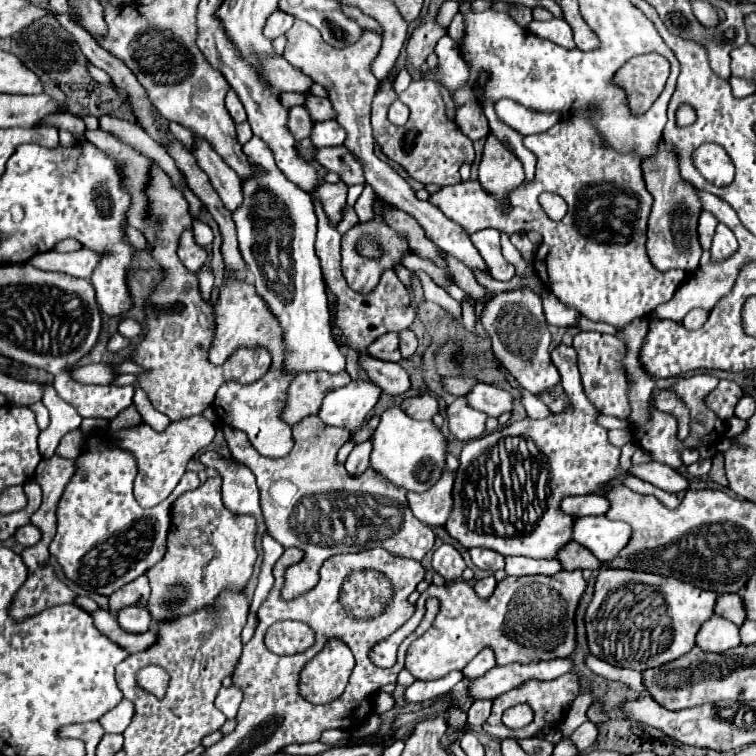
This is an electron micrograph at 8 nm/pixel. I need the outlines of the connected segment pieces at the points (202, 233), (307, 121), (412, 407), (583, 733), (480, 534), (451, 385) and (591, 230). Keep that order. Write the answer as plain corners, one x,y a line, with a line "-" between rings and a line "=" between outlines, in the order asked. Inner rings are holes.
193,220
193,236
195,236
195,242
199,246
209,246
213,242
213,232
207,224
203,224
201,220
=
293,106
289,110
289,130
293,132
293,136
297,140
309,138
313,124
315,124
315,120
309,116
309,110
305,110
303,106
=
411,396
401,402
401,408
415,420
431,420
439,412
439,400
435,396
=
591,722
581,724
581,726
579,726
579,728
573,732
571,740
577,744
579,752
589,750
589,748
595,744
595,740
597,740
597,726
593,726
=
561,344
551,352
551,360
561,374
561,384
565,388
569,408
543,420
525,418
521,422
509,424
493,434
467,442
461,452
461,466
453,488
455,506
445,528
465,548
483,546
497,550
503,556
555,558
559,550
567,542
571,542
573,522
577,520
575,514
567,514
561,510
561,500
565,496
589,496
603,492
611,480
627,476
627,472
619,466
621,450
607,440
607,430
597,424
599,410
589,402
583,392
575,350
=
449,376
449,378
443,378
443,386
447,392
455,394
455,396
465,396
469,394
469,390
477,384
475,378
465,378
465,376
=
569,118
569,122
557,122
557,126
549,128
547,132
525,136
525,146
537,156
537,172
533,182
525,182
517,186
509,196
507,204
509,210
503,212
499,202
493,194
485,192
478,180
460,182
445,186
439,192
431,194
429,202
435,204
447,218
461,224
467,234
473,234
481,228
497,228
499,232
525,232
537,230
543,236
541,248
535,252
535,270
543,284
547,284
553,294
567,306
573,306
581,316
607,322
613,326
627,326
635,318
645,318
653,312
659,304
665,304
673,298
677,288
687,280
687,272
683,270
669,270
659,272
649,262
645,252
645,232
647,232
647,218
651,212
651,194
645,188
641,160
633,154
617,154
617,150
607,150
605,138
589,126
589,118
-
541,192
553,192
565,198
569,204
569,212
563,220
553,222
547,218
543,208
537,202

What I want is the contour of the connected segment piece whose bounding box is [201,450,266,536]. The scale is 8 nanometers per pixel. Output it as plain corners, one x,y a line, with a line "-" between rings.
207,450
201,454
201,462
215,468
222,477
222,501
235,514
249,514
257,520
257,534
263,536
266,526
259,504
259,490
253,472
234,460
225,460
221,454

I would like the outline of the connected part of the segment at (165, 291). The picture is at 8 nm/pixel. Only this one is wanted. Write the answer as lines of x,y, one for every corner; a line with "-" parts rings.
153,168
153,180
147,188
151,214
163,220
163,230
157,234
157,246
151,248
157,262
165,268
167,278
157,286
147,304
147,324
149,332
139,342
135,352
135,362
147,368
147,374
139,374
139,388
143,388
155,410
167,414
171,420
189,418
201,414
213,404
215,392
227,380
237,380
251,384
259,380
271,364
267,350
241,348
237,350
225,366
213,366
207,358
211,338
213,338
213,304
203,302
199,296
199,280
195,274
185,270
177,258
179,236
185,230
191,230
191,216
187,210
187,200
179,190
171,186
169,176
161,168

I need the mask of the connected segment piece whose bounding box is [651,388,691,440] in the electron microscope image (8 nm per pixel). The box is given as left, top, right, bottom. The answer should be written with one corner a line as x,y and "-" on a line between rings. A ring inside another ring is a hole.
653,388
651,394
651,404
667,414
673,414
679,420
679,440
685,440
689,436
691,430
691,418
689,418
689,408
685,406
685,402
681,402
681,398
677,398
677,394
673,394
673,390
663,390
663,388

